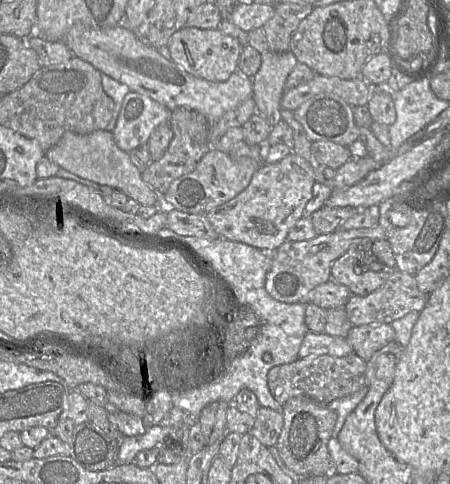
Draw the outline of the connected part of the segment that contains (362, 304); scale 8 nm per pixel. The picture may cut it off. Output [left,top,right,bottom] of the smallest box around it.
[344,269,429,327]

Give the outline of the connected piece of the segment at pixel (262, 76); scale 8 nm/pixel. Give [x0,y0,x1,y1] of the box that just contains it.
[251,50,298,127]

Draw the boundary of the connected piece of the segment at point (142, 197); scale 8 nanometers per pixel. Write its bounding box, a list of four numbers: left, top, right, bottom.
[45,129,160,209]

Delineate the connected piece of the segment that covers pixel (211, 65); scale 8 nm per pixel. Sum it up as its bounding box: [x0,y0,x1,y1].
[168,27,242,82]

